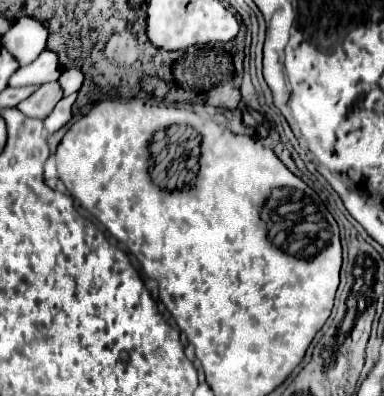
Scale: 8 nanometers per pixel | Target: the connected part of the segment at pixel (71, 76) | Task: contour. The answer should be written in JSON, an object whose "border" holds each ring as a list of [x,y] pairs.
{"border":[[[65,69],[61,73],[61,77],[59,77],[59,85],[63,87],[65,97],[75,93],[75,91],[79,91],[81,83],[83,83],[83,73],[79,69]]]}

